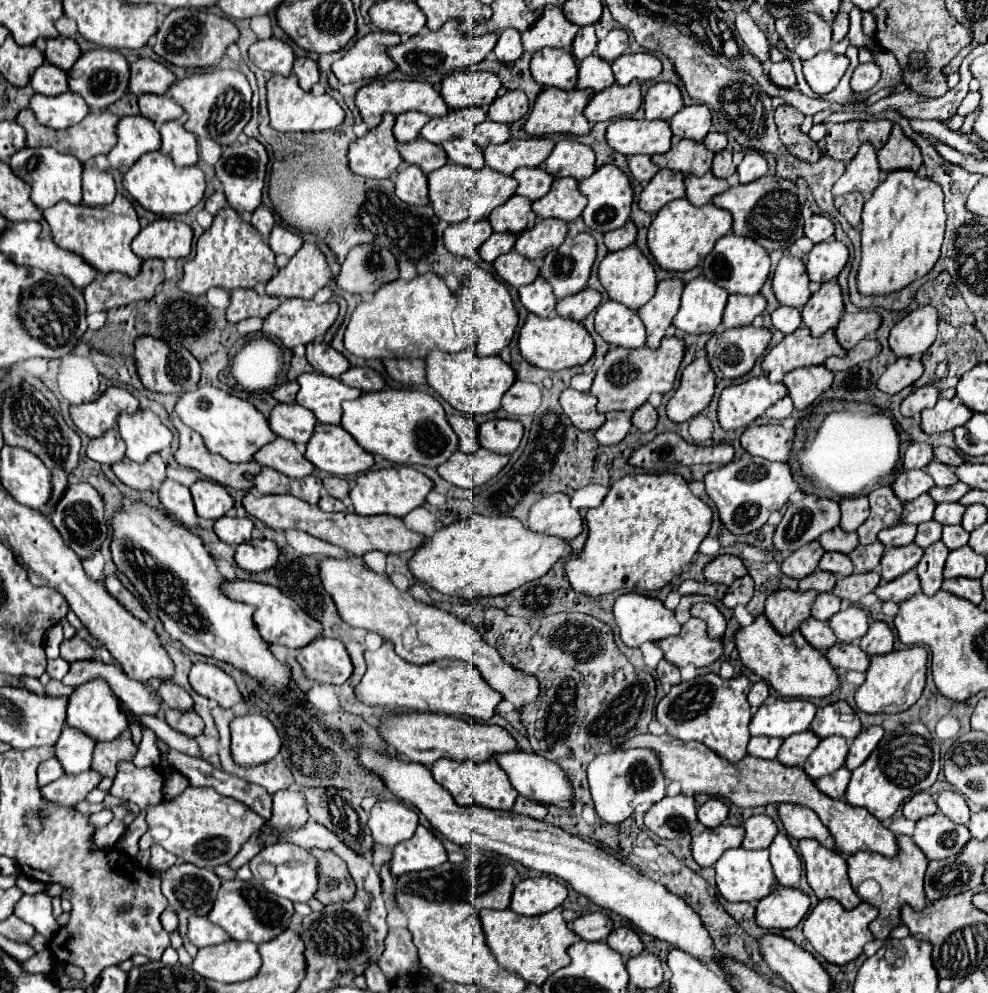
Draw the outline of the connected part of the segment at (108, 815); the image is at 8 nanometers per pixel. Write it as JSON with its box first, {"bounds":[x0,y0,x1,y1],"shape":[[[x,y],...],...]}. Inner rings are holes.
{"bounds":[89,809,113,828],"shape":[[[104,809],[98,813],[90,815],[89,822],[96,828],[101,828],[108,824],[113,818],[113,814],[109,809]]]}

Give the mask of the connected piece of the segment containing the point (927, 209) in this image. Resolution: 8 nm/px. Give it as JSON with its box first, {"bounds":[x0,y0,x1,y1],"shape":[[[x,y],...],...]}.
{"bounds":[856,170,944,296],"shape":[[[910,170],[888,174],[864,204],[862,262],[856,274],[858,292],[862,296],[892,294],[926,276],[940,258],[944,228],[944,194],[936,182],[918,178]]]}

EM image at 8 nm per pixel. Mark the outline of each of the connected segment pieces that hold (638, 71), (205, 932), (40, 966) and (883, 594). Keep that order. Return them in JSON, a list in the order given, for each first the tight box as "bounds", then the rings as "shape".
[{"bounds":[612,52,662,86],"shape":[[[626,52],[612,62],[612,72],[616,76],[616,84],[626,86],[632,80],[640,82],[654,80],[662,72],[662,64],[650,52],[640,52],[640,54]]]},{"bounds":[188,918,230,948],"shape":[[[190,918],[188,938],[192,944],[204,948],[204,946],[216,946],[230,940],[230,934],[220,926],[212,924],[208,918]]]},{"bounds":[20,946,54,974],"shape":[[[48,946],[38,948],[32,958],[20,962],[22,970],[24,972],[30,972],[30,974],[48,974],[52,970],[52,964],[54,964],[54,958],[52,958]]]},{"bounds":[874,570,920,604],"shape":[[[910,570],[890,582],[880,582],[874,590],[874,594],[884,602],[884,600],[892,600],[896,604],[904,602],[906,598],[914,596],[920,592],[920,580],[918,580],[918,574],[916,570]]]}]

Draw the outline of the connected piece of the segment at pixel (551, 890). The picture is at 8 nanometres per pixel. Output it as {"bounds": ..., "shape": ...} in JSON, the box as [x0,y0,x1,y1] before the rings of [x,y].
{"bounds":[510,876,568,916],"shape":[[[550,876],[520,880],[512,894],[510,908],[522,916],[540,916],[560,906],[568,896],[568,888]]]}

